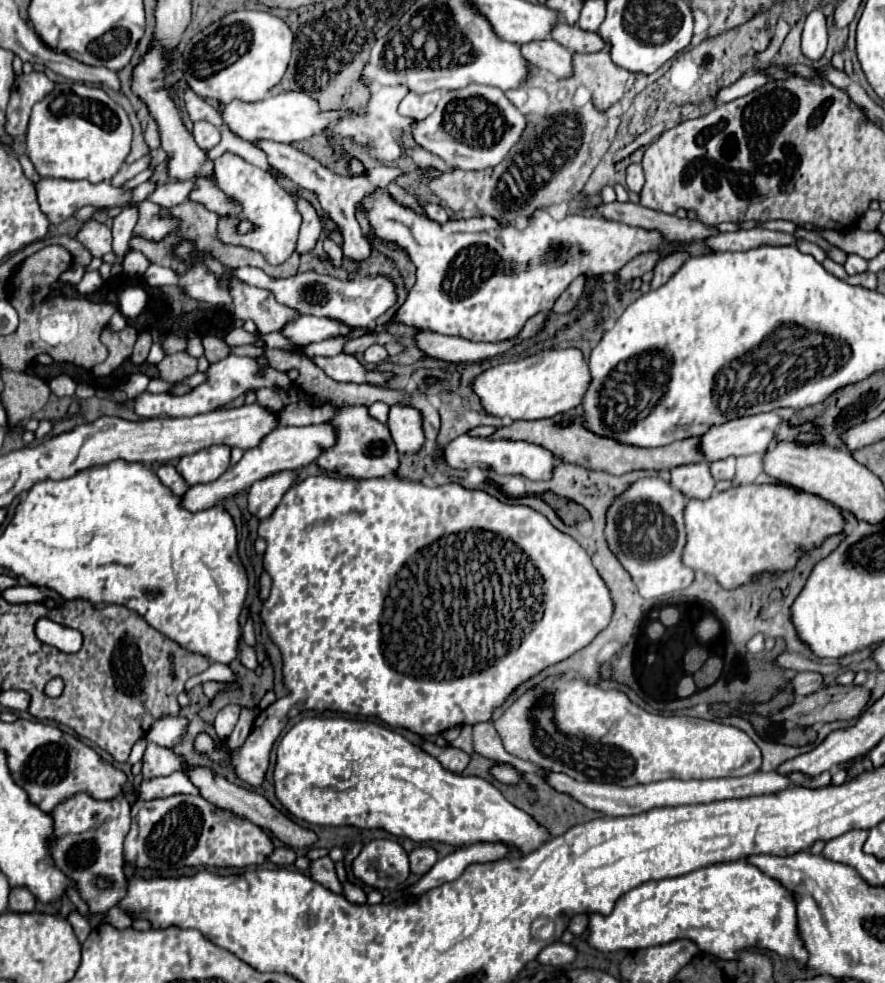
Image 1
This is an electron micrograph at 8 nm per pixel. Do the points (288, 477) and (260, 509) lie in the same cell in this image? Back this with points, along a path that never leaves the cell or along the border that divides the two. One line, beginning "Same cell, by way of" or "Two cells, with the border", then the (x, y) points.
Same cell, by way of (278, 495)

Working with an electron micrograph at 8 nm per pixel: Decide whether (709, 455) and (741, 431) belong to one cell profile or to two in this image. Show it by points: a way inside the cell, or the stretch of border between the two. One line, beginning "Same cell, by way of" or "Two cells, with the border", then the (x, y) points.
Same cell, by way of (726, 442)

